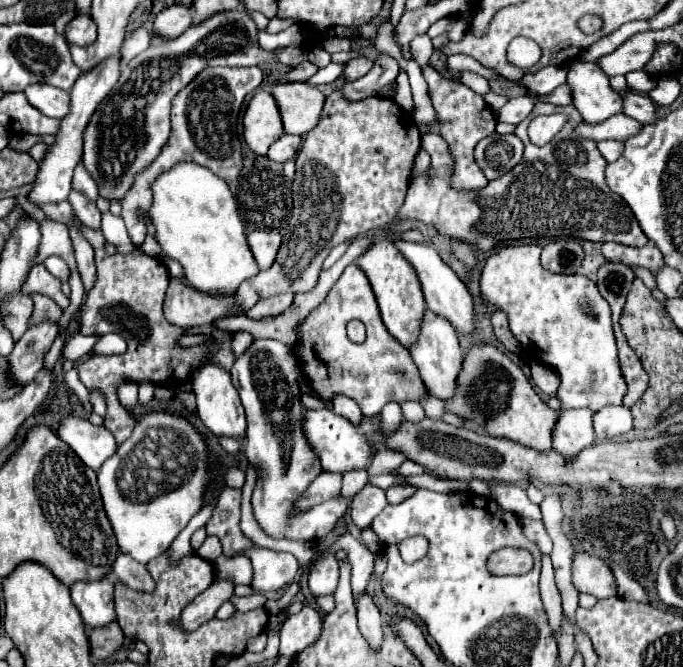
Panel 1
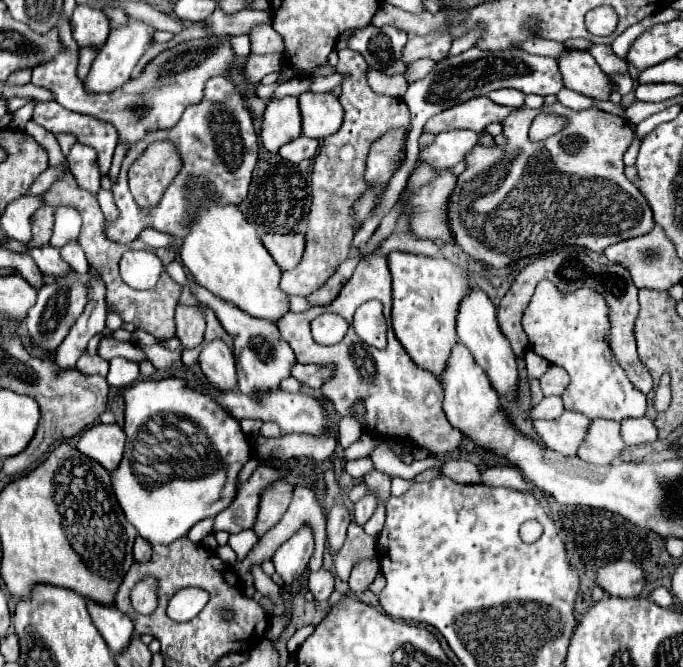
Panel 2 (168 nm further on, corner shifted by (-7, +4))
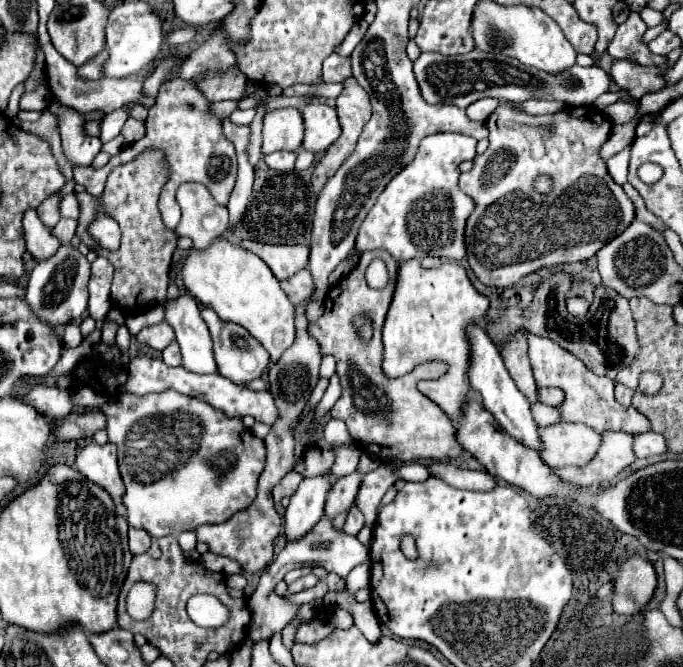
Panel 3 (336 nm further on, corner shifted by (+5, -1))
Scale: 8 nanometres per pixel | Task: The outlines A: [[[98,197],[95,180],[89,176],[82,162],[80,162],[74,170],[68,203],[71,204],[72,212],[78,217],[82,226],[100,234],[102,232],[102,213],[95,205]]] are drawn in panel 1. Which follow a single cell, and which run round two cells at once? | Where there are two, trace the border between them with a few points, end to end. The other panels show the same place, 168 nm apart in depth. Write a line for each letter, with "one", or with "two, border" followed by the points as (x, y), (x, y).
A: two, border (72, 190), (79, 191), (94, 204)

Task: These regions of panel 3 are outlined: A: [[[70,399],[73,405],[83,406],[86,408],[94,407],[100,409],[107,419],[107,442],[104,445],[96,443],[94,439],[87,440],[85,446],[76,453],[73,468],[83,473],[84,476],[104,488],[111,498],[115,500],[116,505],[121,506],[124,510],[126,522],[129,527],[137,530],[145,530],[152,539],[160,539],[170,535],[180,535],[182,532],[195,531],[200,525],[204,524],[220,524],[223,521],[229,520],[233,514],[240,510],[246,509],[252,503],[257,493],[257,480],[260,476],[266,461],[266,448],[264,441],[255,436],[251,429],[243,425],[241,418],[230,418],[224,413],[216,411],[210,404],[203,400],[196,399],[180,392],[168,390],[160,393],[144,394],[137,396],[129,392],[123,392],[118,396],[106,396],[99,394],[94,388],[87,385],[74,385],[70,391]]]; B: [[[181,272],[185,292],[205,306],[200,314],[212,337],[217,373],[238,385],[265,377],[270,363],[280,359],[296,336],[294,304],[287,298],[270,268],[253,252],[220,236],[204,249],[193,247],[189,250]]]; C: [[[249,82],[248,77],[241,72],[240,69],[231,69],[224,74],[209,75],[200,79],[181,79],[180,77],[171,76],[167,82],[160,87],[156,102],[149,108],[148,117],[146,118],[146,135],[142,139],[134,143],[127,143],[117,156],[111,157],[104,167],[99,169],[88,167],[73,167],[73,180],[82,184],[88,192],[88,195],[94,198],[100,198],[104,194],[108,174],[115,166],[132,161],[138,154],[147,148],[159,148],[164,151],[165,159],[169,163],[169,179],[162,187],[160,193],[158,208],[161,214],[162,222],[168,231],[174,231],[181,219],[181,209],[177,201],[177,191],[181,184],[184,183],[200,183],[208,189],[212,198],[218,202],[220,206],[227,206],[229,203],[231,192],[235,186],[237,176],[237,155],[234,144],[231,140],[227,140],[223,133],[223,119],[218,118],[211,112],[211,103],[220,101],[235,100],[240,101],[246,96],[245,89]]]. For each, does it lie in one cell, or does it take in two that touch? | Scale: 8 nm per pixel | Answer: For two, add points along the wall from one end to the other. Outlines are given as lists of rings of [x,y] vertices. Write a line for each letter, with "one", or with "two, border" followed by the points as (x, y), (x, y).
A: two, border (107, 441), (111, 441), (116, 447), (116, 463), (124, 488), (120, 496), (121, 505)
B: two, border (205, 307), (209, 306), (222, 319), (242, 326), (263, 347), (271, 362)
C: two, border (194, 78), (197, 87), (210, 103)

